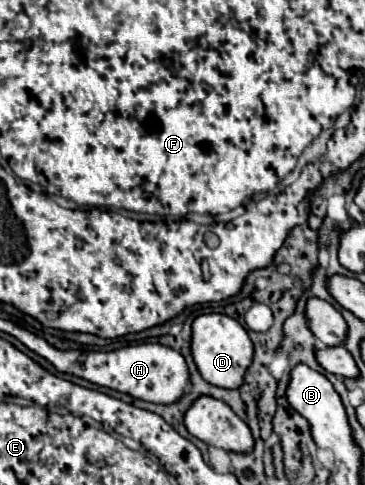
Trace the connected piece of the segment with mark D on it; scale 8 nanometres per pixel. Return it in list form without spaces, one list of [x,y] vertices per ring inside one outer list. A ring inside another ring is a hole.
[[[202,314],[194,318],[190,350],[202,378],[220,388],[238,388],[254,354],[252,342],[242,324],[226,314]]]

